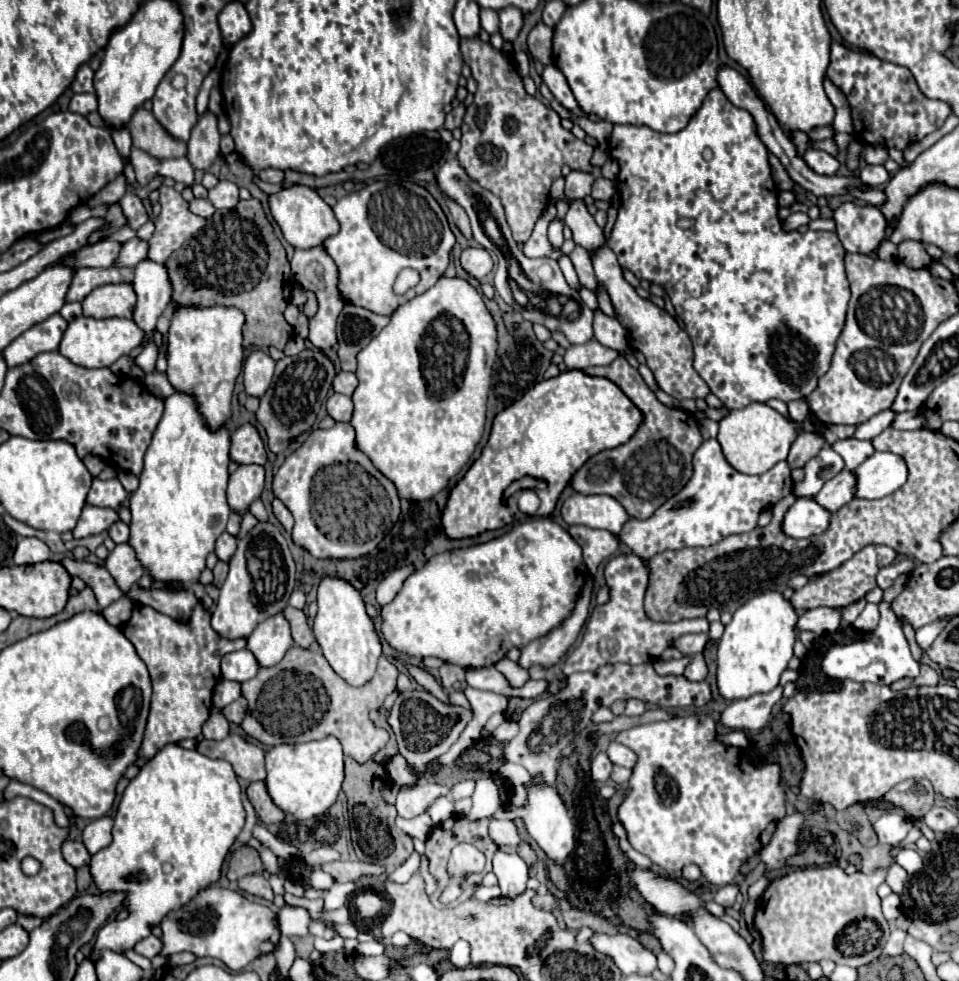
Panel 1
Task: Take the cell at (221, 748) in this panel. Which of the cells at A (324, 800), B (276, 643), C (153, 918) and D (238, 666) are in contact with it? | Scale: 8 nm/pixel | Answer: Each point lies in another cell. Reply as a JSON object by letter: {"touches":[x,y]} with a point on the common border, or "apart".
{"A":{"touches":[264,764]},"B":"apart","C":{"touches":[221,759]},"D":"apart"}

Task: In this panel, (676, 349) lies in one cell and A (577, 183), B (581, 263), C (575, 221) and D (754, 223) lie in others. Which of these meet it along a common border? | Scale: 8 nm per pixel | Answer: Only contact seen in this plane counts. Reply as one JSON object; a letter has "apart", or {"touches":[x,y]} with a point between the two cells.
{"A":"apart","B":{"touches":[593,270]},"C":{"touches":[597,250]},"D":{"touches":[693,364]}}

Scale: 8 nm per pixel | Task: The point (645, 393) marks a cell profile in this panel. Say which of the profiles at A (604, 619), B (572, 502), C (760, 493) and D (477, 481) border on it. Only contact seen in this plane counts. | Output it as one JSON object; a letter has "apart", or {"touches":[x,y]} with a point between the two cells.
{"A":"apart","B":{"touches":[607,495]},"C":{"touches":[676,493]},"D":{"touches":[629,399]}}

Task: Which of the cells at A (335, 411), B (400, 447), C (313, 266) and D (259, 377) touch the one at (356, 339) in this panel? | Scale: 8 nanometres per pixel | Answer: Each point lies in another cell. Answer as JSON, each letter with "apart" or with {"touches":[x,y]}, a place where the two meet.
{"A":"apart","B":{"touches":[369,342]},"C":{"touches":[336,324]},"D":"apart"}

